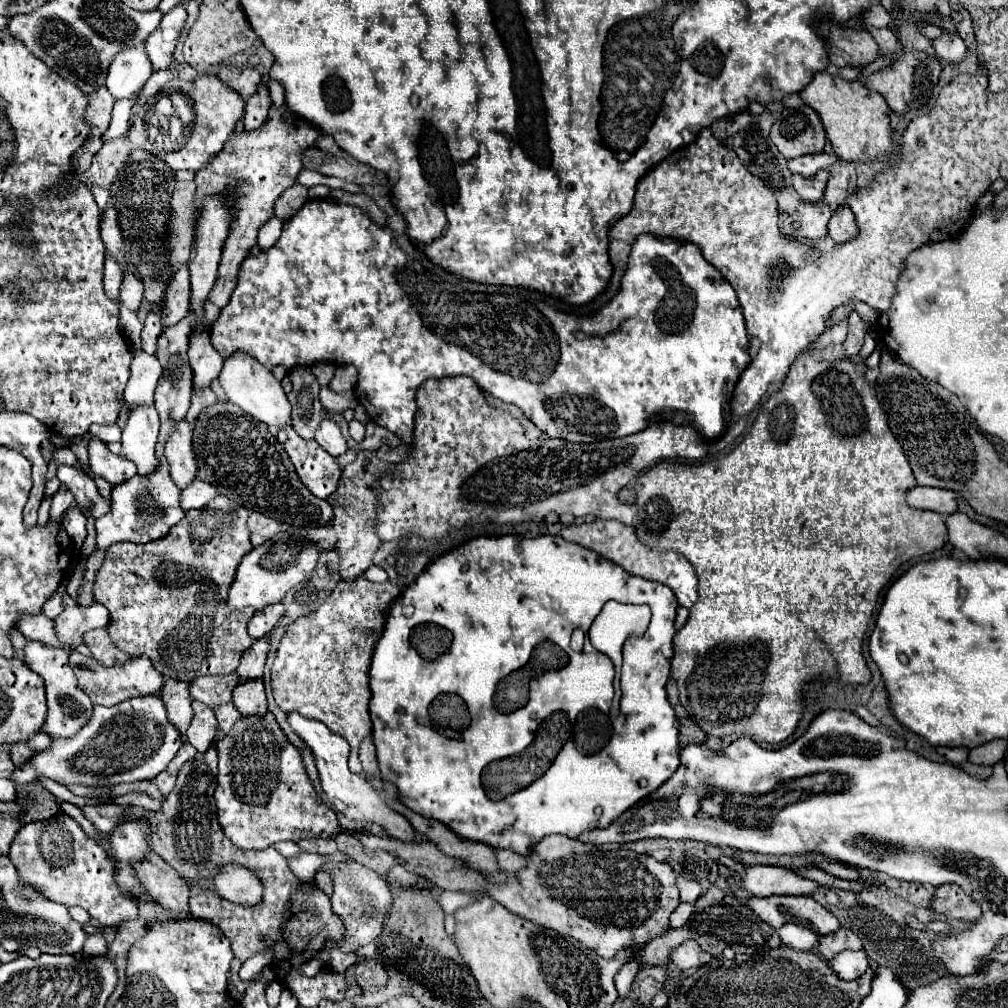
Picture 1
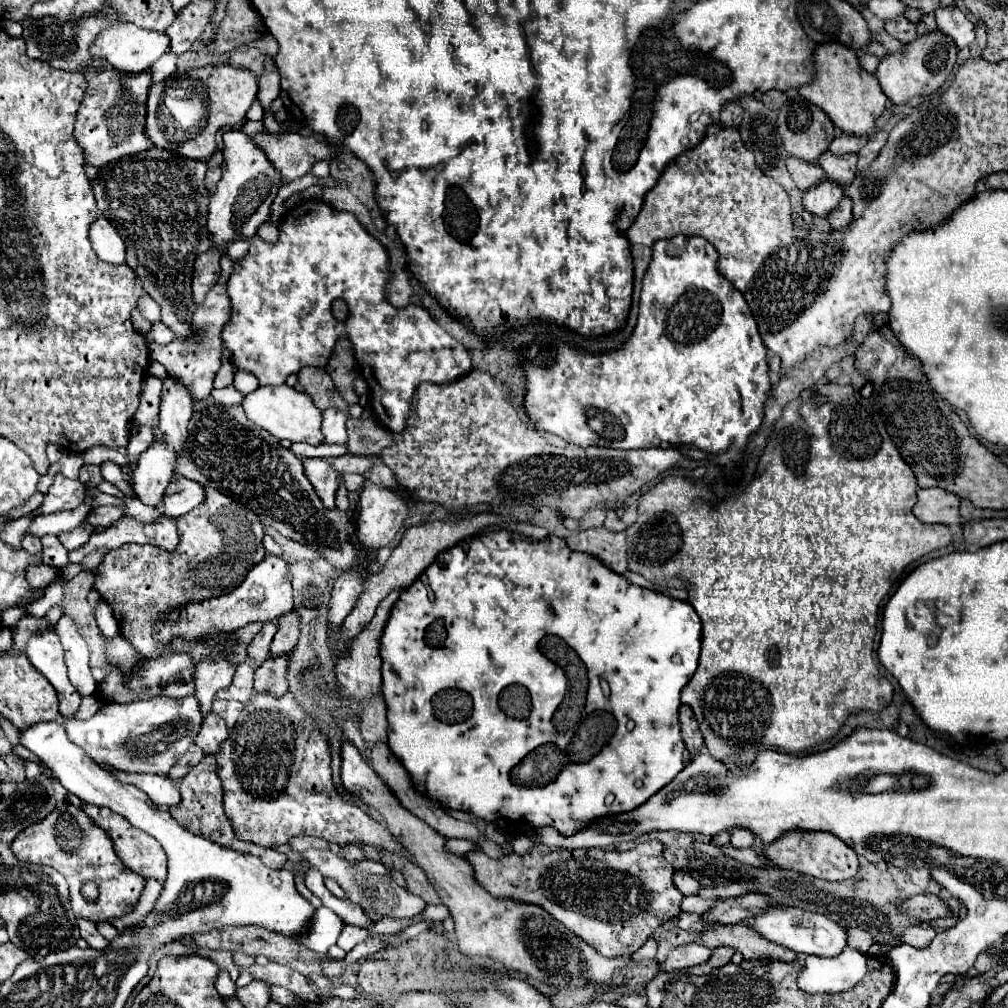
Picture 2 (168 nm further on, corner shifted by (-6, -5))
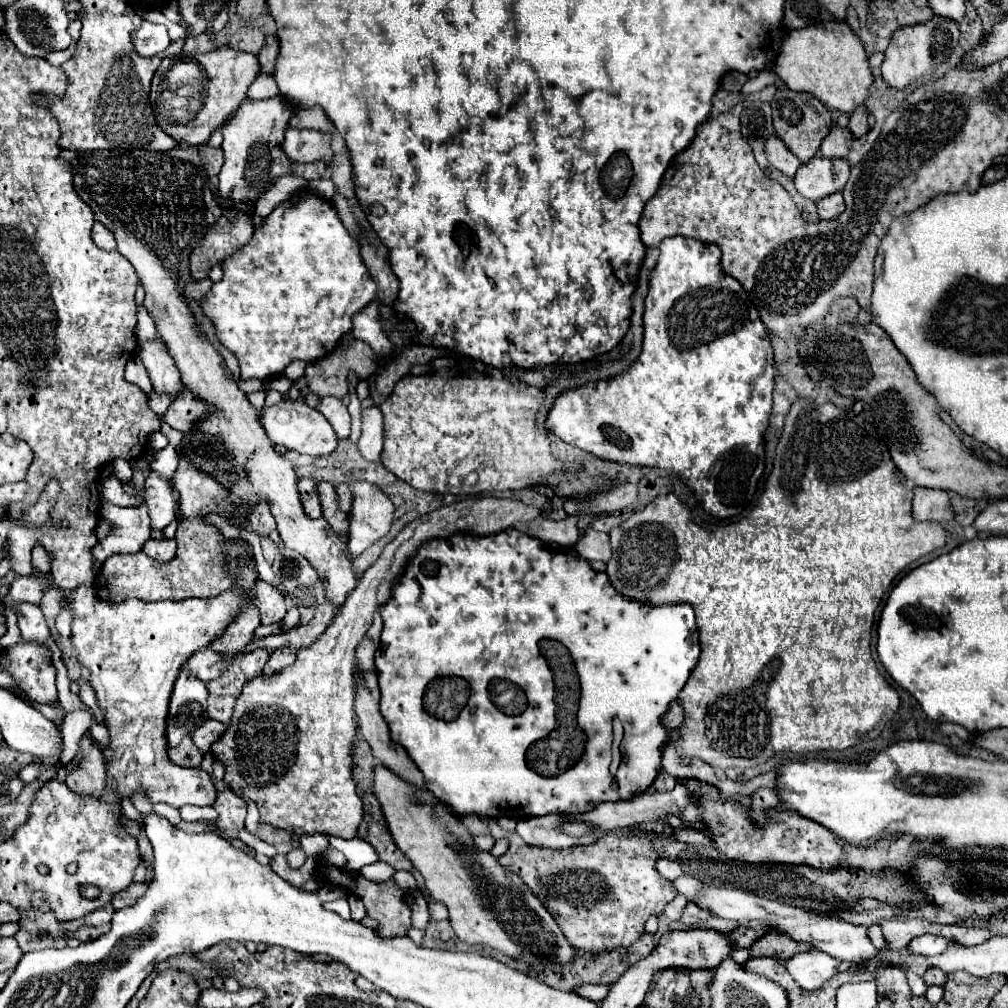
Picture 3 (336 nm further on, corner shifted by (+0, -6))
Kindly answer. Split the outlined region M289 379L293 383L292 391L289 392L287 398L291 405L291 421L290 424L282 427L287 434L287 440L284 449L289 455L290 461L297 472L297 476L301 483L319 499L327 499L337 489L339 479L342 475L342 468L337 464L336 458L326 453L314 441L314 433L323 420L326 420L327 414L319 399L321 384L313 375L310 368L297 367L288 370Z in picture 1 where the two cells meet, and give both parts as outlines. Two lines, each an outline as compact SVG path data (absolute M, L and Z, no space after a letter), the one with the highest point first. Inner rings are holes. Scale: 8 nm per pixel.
M307 367L288 370L288 376L293 383L287 395L292 410L290 425L302 439L314 440L315 431L327 418L319 399L321 384Z
M288 424L282 427L287 434L284 449L301 483L319 499L327 499L337 489L342 468L336 458L326 453L314 440L299 437Z

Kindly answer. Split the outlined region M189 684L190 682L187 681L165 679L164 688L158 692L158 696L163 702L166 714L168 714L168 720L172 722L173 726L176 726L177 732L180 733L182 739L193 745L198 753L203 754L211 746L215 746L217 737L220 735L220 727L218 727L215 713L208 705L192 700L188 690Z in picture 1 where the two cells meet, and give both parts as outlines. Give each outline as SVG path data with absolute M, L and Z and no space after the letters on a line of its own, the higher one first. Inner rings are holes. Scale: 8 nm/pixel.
M165 679L164 688L158 692L161 702L168 714L168 720L176 726L182 739L186 738L186 731L193 717L192 698L189 694L190 682Z
M192 700L193 717L186 731L185 741L193 745L198 753L205 753L211 746L215 746L219 737L220 727L213 710L208 705Z

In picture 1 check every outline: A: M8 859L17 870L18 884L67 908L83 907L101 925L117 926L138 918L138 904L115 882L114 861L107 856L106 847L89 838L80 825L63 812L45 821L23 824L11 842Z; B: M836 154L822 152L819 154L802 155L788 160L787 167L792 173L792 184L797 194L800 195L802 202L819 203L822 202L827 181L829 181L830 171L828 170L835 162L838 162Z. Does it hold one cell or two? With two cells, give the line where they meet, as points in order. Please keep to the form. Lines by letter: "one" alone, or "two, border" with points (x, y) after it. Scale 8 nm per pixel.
A: one
B: two, border (827, 170), (819, 170), (810, 177), (803, 177), (799, 174), (792, 175)

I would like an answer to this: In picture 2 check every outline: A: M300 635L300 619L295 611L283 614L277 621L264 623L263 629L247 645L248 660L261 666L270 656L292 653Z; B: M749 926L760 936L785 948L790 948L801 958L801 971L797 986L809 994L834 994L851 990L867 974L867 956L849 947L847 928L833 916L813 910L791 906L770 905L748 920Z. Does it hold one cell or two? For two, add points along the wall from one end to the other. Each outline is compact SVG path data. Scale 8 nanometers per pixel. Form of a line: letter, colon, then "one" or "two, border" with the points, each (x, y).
A: two, border (276, 621), (277, 629), (269, 644), (270, 655)
B: two, border (848, 947), (845, 947), (833, 956), (810, 954), (804, 955), (801, 958)

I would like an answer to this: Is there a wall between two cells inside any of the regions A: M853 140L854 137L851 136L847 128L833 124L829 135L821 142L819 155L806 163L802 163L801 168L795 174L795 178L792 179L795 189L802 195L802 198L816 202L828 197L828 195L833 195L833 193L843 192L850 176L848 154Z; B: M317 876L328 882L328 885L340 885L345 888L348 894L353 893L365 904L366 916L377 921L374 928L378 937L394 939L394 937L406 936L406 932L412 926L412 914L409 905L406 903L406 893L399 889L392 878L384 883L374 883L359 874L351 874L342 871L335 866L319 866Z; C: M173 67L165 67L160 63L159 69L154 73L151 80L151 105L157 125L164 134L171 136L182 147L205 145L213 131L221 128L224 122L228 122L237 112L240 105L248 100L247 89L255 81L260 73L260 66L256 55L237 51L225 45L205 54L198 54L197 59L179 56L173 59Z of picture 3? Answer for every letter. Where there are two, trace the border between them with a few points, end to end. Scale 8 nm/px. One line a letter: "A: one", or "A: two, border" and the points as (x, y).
A: two, border (819, 155), (829, 158), (847, 158)
B: one
C: one

